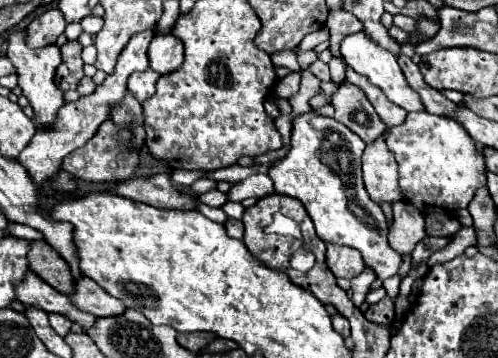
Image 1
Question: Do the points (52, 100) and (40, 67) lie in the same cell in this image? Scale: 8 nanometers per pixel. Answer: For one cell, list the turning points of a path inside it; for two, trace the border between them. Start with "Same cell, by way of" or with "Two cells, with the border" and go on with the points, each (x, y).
Same cell, by way of (44, 85)

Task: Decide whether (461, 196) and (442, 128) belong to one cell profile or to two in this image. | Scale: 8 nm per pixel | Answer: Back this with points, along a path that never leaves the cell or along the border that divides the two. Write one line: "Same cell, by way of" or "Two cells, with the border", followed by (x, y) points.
Same cell, by way of (451, 162)

